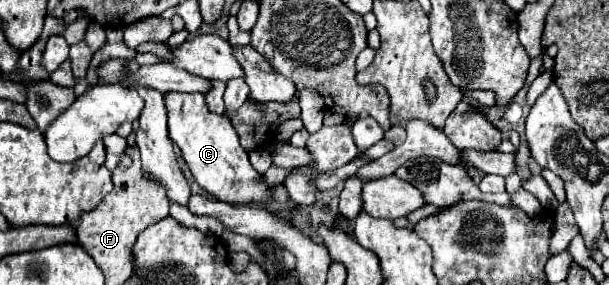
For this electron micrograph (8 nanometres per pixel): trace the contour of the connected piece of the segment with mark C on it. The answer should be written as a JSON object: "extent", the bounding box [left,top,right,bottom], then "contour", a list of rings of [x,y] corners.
{"extent":[164,92,270,204],"contour":[[[168,92],[164,94],[168,108],[168,134],[170,140],[180,148],[182,158],[186,160],[194,180],[218,200],[228,204],[268,204],[270,202],[270,186],[262,182],[262,174],[258,174],[246,150],[240,146],[238,134],[226,116],[212,114],[204,102],[202,94],[180,94]]]}

